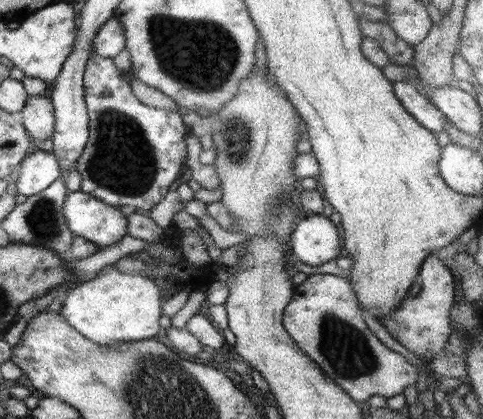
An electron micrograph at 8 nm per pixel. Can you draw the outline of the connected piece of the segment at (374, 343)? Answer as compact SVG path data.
M325 273L310 274L305 281L294 287L292 293L291 300L283 308L283 328L326 377L342 388L353 401L367 401L370 396L380 396L387 400L402 394L403 388L415 384L417 368L403 355L385 347L366 327L355 292L345 278Z

